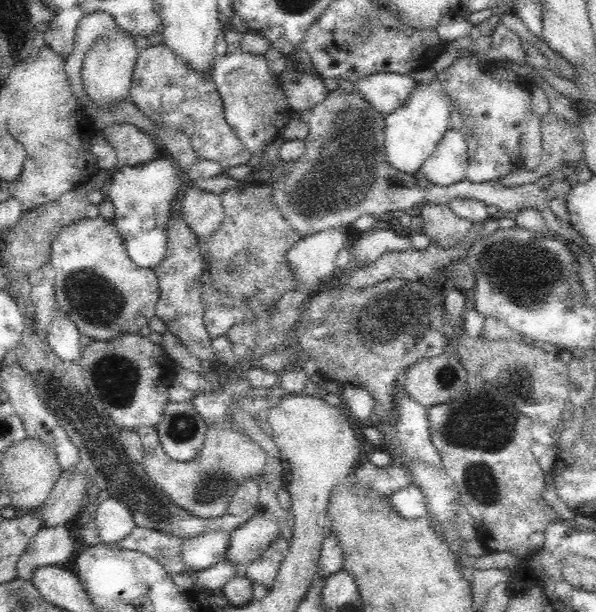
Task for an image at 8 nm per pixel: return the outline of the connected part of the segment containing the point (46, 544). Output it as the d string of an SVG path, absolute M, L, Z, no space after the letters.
M72 526L40 528L31 538L28 548L17 562L17 577L31 580L33 574L45 566L72 565L68 558L74 552L76 538L72 536Z

